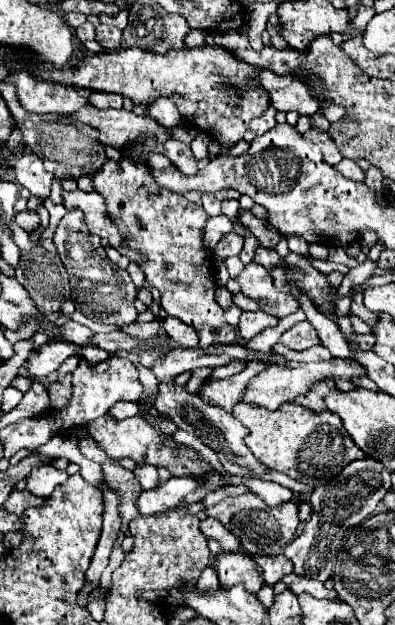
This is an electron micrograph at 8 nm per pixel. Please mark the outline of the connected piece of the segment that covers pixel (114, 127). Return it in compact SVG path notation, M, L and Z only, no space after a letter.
M87 103L83 109L79 109L79 113L71 113L69 117L99 129L99 141L109 143L117 149L121 149L123 143L129 139L141 139L141 135L143 137L155 135L157 137L157 149L155 151L163 153L163 143L171 137L171 129L157 127L155 119L139 117L139 115L125 111L125 109L99 111Z

